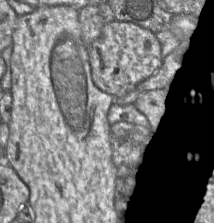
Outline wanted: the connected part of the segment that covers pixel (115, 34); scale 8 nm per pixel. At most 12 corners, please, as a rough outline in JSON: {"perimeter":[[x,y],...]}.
{"perimeter":[[104,24],[89,47],[94,84],[122,97],[161,67],[155,33]]}

